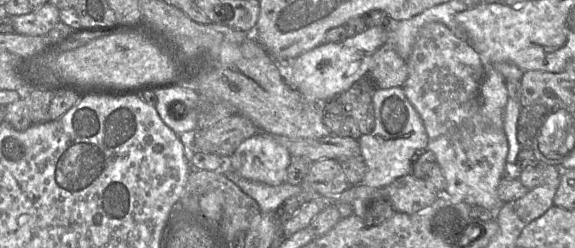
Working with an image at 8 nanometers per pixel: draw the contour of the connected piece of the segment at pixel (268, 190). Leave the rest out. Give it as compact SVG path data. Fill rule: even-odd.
M232 171L224 172L248 196L253 198L261 213L276 212L290 197L302 191L300 185L290 185L285 182L278 186L243 179Z

